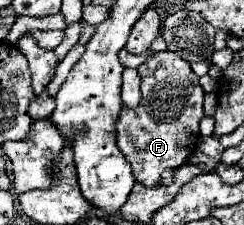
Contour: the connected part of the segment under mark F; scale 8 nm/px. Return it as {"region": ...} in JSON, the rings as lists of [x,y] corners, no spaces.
{"region":[[[159,52],[157,56],[149,58],[139,66],[139,76],[141,76],[141,94],[143,100],[135,110],[121,110],[119,122],[117,122],[117,144],[127,158],[127,162],[133,166],[135,180],[147,188],[157,188],[161,186],[161,174],[165,170],[175,170],[179,168],[191,152],[197,150],[201,142],[199,134],[199,120],[203,118],[203,98],[205,92],[199,84],[199,78],[191,70],[189,62],[183,62],[175,52]]]}

